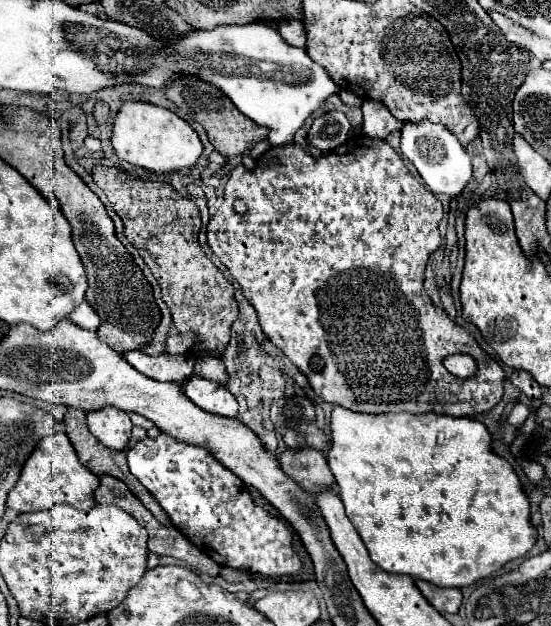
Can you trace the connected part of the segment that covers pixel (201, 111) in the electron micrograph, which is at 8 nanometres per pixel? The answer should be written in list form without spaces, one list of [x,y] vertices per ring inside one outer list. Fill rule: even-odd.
[[[195,77],[191,79],[179,79],[177,83],[173,83],[171,87],[165,89],[167,99],[171,99],[181,113],[185,113],[187,117],[191,117],[193,121],[201,123],[209,135],[211,145],[223,155],[223,157],[235,157],[235,155],[243,155],[247,151],[251,151],[251,147],[263,139],[267,139],[269,131],[267,127],[259,127],[257,123],[251,123],[251,119],[247,119],[245,115],[241,115],[239,109],[233,107],[233,103],[213,85],[195,81]]]

